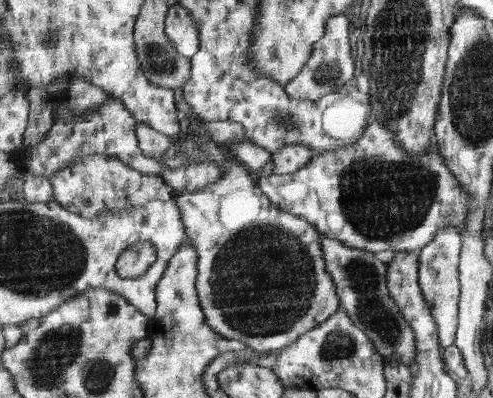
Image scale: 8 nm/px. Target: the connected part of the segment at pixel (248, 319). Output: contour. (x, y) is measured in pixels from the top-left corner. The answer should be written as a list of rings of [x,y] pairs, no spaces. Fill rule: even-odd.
[[[210,138],[199,145],[201,151],[206,154],[208,160],[216,163],[223,172],[223,177],[211,185],[206,185],[197,191],[190,192],[189,190],[176,190],[174,196],[177,205],[182,213],[183,223],[186,225],[186,232],[190,242],[193,242],[198,255],[197,265],[200,269],[200,274],[197,278],[197,291],[200,294],[201,305],[203,311],[207,315],[207,321],[218,334],[224,335],[226,339],[236,339],[245,342],[250,351],[257,352],[274,352],[276,350],[284,350],[298,341],[303,334],[309,330],[315,329],[316,326],[327,321],[333,314],[342,310],[339,294],[336,292],[336,285],[333,278],[328,274],[326,259],[324,258],[324,247],[322,247],[322,233],[316,228],[315,224],[308,222],[308,219],[300,218],[298,215],[286,212],[280,207],[277,207],[267,194],[259,187],[258,176],[250,174],[249,166],[246,166],[242,161],[239,161],[231,154],[231,148],[225,143],[216,142]]]

